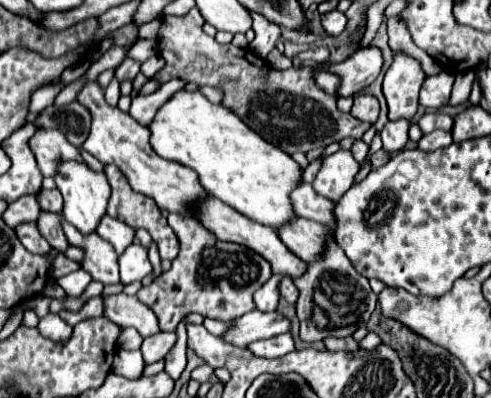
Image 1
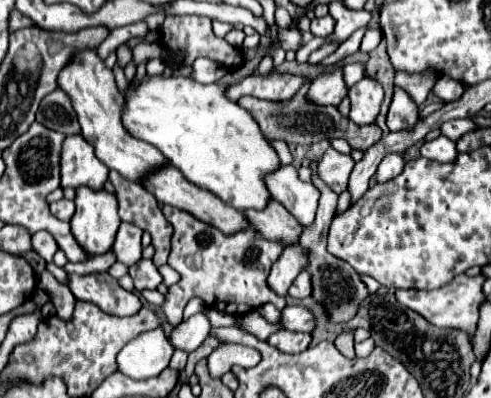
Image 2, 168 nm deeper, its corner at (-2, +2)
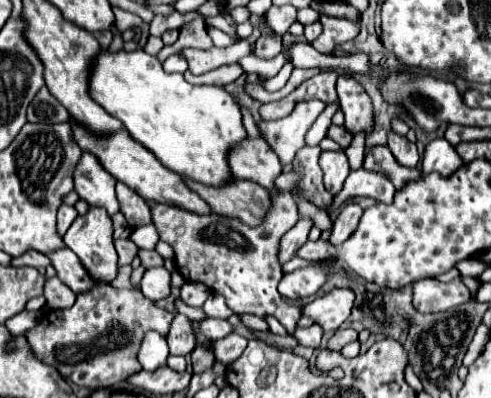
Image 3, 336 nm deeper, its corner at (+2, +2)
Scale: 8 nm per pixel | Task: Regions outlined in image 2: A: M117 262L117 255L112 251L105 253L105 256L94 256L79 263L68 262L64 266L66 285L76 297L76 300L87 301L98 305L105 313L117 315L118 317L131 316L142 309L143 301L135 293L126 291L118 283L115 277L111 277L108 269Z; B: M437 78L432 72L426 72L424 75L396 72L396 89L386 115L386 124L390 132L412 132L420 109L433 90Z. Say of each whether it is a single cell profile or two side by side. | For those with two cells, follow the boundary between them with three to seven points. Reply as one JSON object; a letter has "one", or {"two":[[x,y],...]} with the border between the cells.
{"A":{"two":[[106,271],[70,272],[67,274]]},"B":{"two":[[396,87],[398,86],[420,108]]}}

